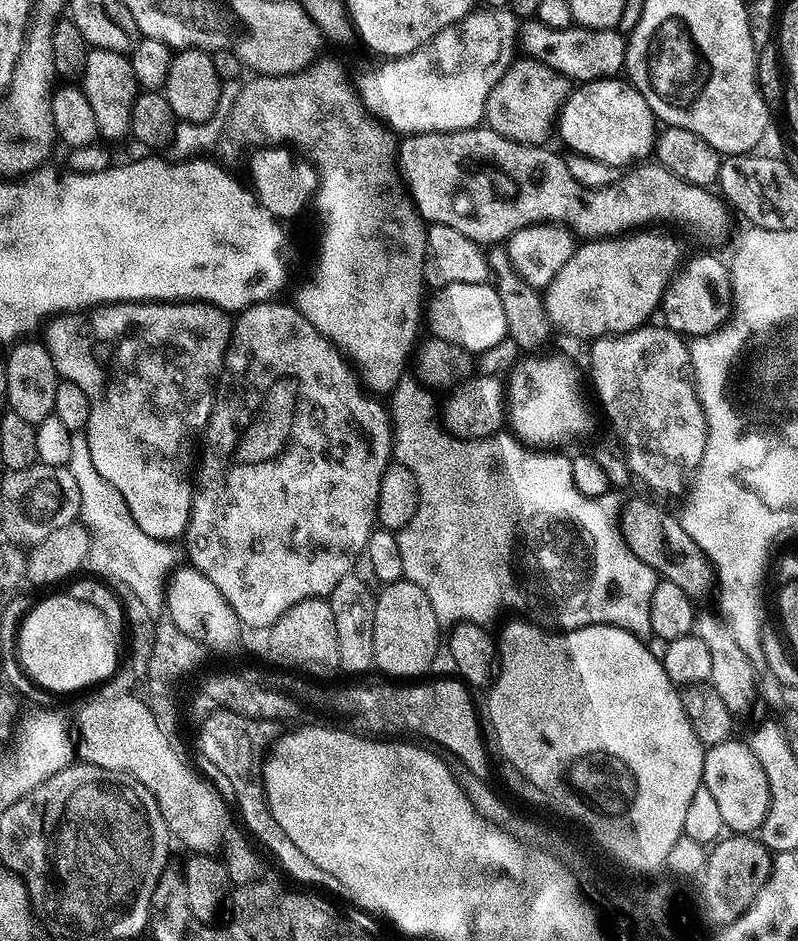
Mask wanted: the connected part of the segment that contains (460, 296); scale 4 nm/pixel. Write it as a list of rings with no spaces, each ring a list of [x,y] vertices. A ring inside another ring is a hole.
[[[454,282],[444,288],[436,288],[426,300],[426,328],[437,340],[445,340],[454,346],[462,346],[470,354],[485,352],[492,345],[504,340],[508,336],[506,315],[503,314],[502,304],[495,287],[491,283],[475,284],[474,282]]]

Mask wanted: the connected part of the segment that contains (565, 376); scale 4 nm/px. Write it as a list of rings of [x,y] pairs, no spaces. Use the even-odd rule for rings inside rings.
[[[534,355],[517,359],[507,373],[506,424],[511,435],[530,449],[560,450],[563,444],[582,439],[592,424],[584,392],[580,389],[580,372],[575,362],[564,356]]]

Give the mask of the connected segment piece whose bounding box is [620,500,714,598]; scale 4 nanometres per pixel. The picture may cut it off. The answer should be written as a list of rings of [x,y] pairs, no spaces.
[[[632,500],[623,505],[620,510],[620,532],[624,535],[624,541],[651,566],[657,577],[675,582],[681,590],[686,590],[686,594],[693,598],[704,596],[714,588],[714,569],[707,556],[686,534],[683,523],[676,520],[664,508],[659,508],[656,504],[651,504],[648,500]]]

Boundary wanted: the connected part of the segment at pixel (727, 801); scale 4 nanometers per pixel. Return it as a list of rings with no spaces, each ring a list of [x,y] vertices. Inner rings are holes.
[[[737,738],[711,745],[704,753],[704,782],[702,787],[718,801],[725,829],[732,834],[752,834],[763,826],[770,806],[770,786],[762,762],[754,758],[751,747]]]

